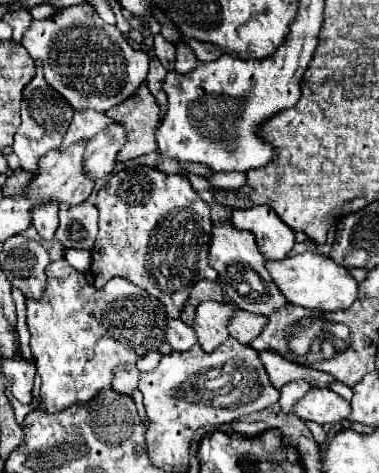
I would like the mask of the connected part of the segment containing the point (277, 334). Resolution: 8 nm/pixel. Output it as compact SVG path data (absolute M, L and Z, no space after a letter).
M285 304L283 308L271 312L265 330L259 334L259 338L253 340L251 348L255 348L257 352L275 350L275 352L287 354L289 344L283 344L283 340L287 340L293 324L297 324L299 320L300 323L306 320L306 317L303 318L303 314L307 314L307 312L303 312L303 308L293 306L293 304Z

